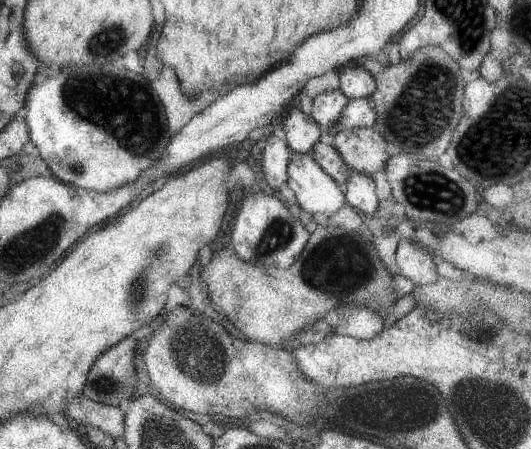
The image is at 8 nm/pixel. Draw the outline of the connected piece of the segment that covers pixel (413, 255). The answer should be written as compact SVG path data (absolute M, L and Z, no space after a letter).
M399 239L394 254L398 273L407 280L411 280L413 284L433 284L439 278L433 258L425 250L419 250L410 241Z

